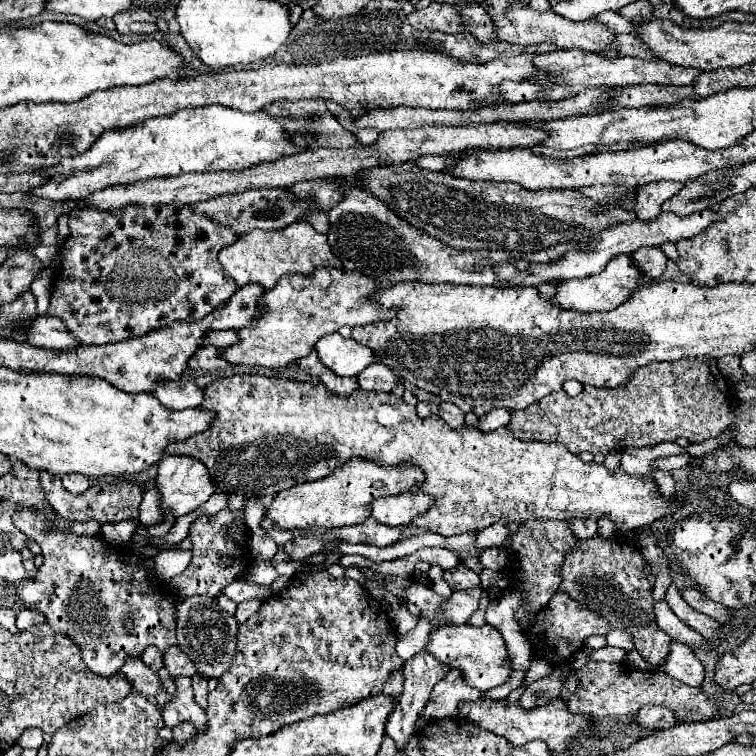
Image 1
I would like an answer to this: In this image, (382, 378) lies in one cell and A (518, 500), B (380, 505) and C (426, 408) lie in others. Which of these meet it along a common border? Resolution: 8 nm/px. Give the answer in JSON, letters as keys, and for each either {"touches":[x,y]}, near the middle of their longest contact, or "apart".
{"A":{"touches":[374,390]},"B":"apart","C":"apart"}

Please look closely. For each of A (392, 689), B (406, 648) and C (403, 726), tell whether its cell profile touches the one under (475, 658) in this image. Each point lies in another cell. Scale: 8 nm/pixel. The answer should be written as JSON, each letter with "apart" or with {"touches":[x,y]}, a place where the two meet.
{"A":"apart","B":{"touches":[428,639]},"C":{"touches":[436,658]}}

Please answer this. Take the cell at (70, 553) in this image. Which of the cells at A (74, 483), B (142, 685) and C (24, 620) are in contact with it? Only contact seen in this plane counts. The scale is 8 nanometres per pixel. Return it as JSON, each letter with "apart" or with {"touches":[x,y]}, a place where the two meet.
{"A":"apart","B":{"touches":[123,661]},"C":{"touches":[39,611]}}

